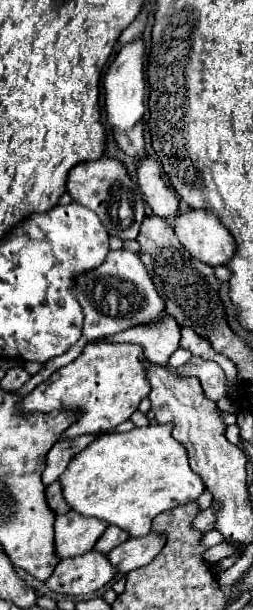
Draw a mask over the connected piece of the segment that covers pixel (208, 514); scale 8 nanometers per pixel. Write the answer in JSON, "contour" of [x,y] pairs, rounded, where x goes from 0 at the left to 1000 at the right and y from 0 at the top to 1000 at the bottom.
{"contour":[[[834,825],[834,831],[826,831],[826,834],[794,838],[794,841],[771,848],[763,864],[771,864],[771,867],[787,867],[794,874],[834,870],[834,867],[842,867],[842,838],[858,838],[858,825]]]}

